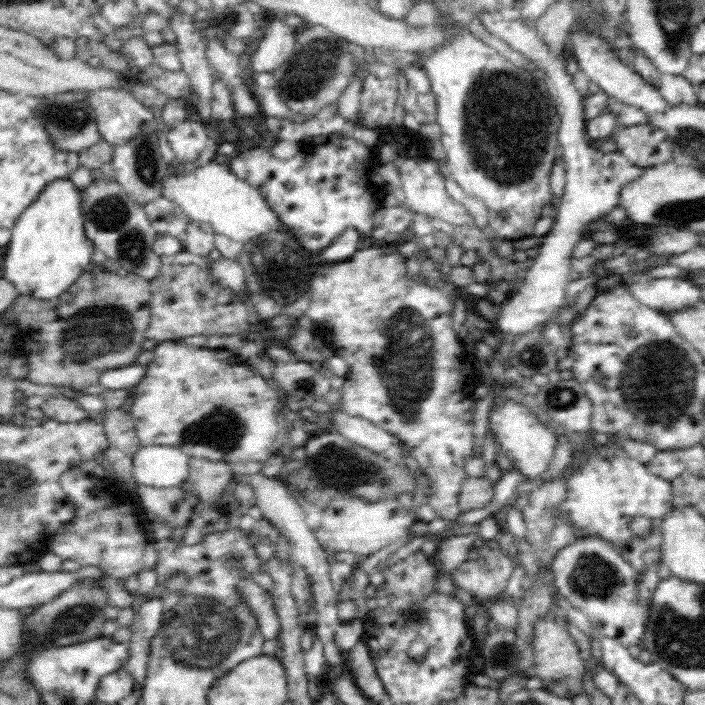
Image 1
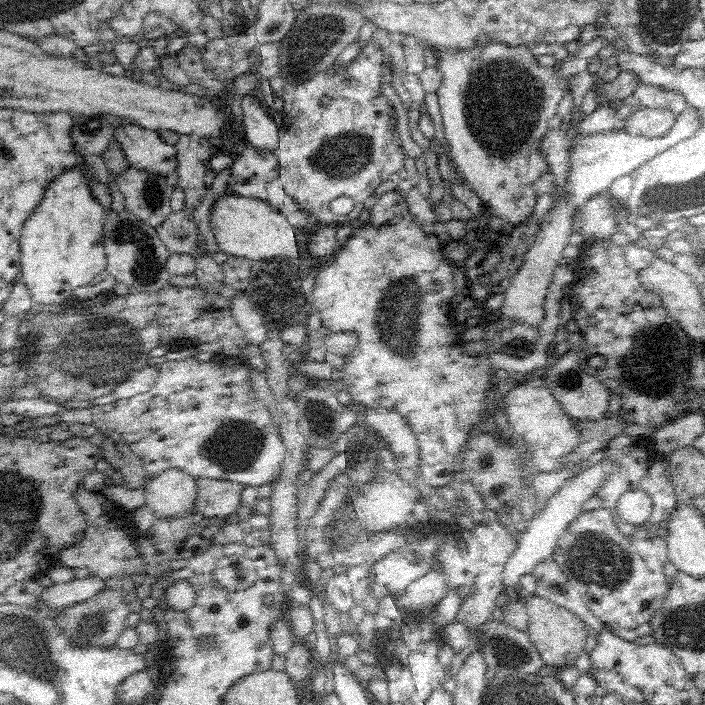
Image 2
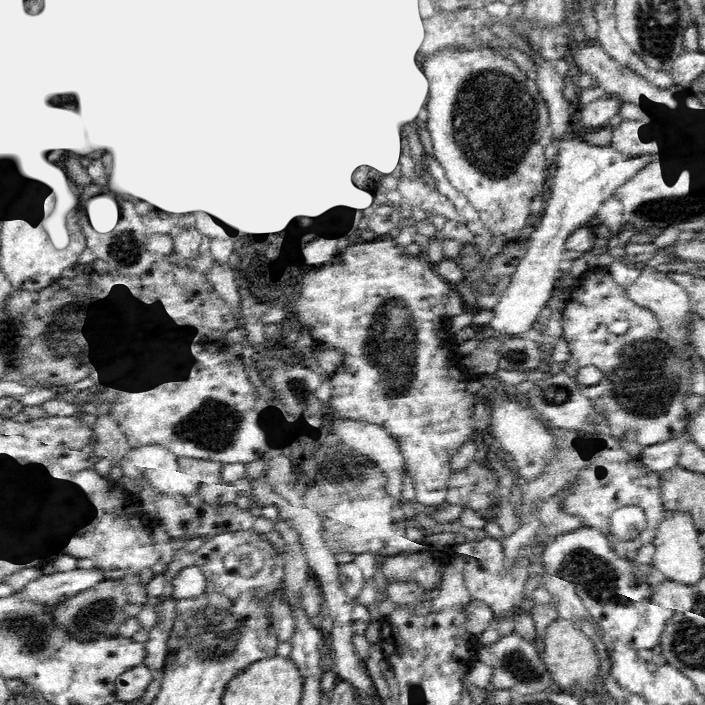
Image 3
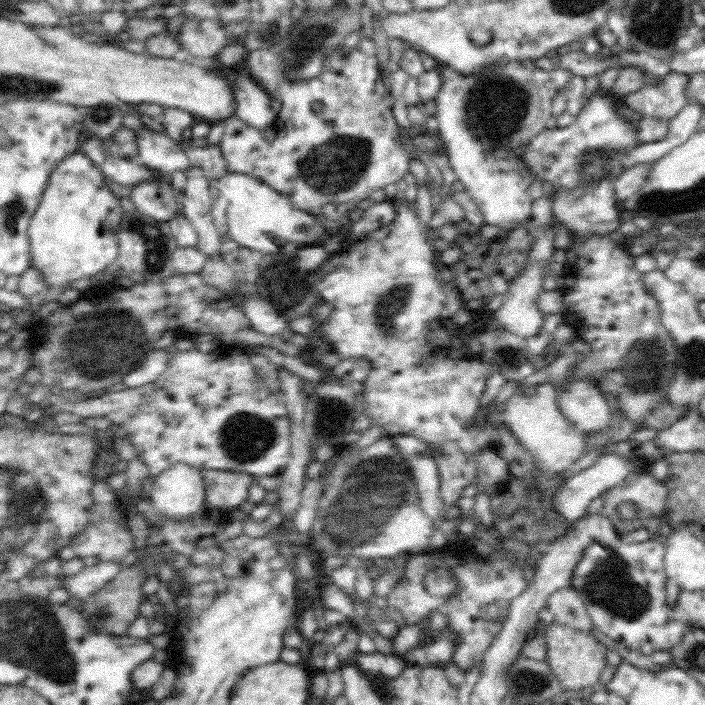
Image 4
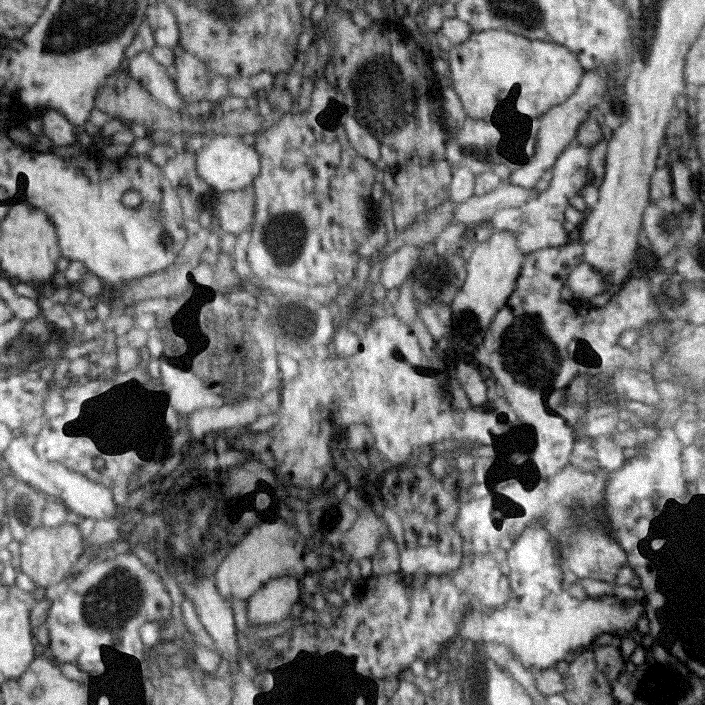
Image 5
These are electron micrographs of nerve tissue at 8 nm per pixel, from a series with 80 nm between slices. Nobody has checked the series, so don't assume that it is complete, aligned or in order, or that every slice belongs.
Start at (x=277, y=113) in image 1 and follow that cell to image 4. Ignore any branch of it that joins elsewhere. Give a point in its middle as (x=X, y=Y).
(x=312, y=165)

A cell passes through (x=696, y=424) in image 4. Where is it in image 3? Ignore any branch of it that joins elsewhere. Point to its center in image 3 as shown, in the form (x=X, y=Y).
(x=658, y=458)

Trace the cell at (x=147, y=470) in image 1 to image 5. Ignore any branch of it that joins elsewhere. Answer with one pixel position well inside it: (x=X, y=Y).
(x=228, y=165)

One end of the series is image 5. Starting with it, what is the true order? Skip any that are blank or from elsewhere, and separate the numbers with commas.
5, 4, 2, 3, 1

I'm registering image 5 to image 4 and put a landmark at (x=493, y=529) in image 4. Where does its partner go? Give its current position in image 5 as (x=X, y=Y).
(x=180, y=474)

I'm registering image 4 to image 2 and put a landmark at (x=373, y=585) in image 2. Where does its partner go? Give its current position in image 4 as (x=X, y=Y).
(x=380, y=578)

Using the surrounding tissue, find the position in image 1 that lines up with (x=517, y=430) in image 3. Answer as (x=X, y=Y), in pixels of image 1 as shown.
(x=529, y=433)

